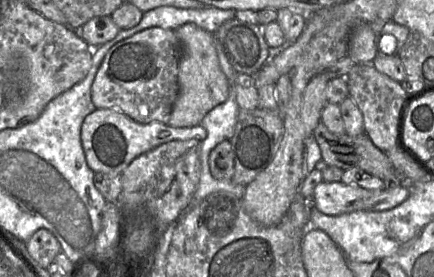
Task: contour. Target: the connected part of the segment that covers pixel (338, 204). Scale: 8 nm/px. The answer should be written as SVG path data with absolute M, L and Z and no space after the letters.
M341 181L319 183L313 193L313 208L326 215L341 215L354 211L383 211L392 209L410 195L407 186L393 189L367 190Z

